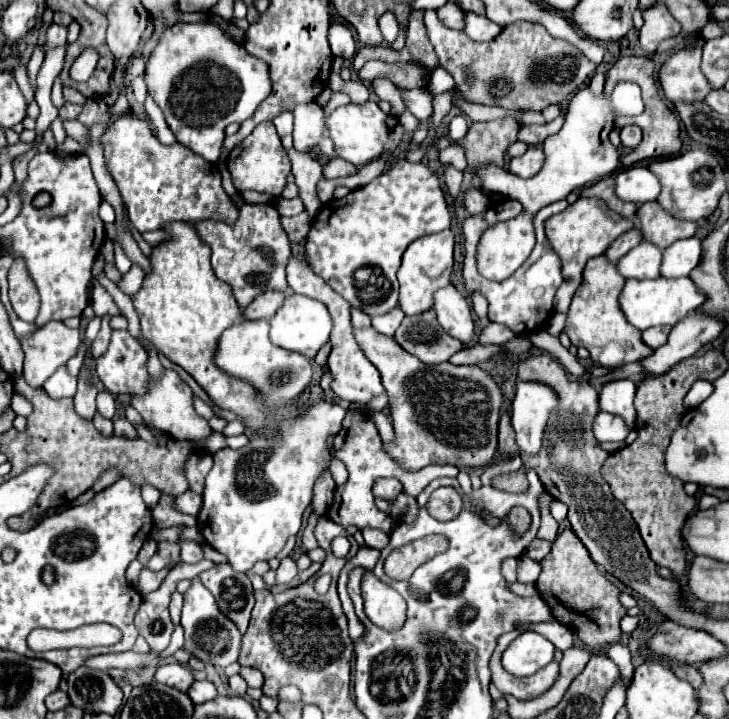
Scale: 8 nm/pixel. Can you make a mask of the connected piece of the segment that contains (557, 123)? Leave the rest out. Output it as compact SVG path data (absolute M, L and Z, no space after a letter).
M557 117L551 123L545 123L545 125L527 125L527 127L521 127L519 129L519 141L527 143L527 145L541 145L549 135L553 135L555 131L561 129L563 121L565 121L563 117Z

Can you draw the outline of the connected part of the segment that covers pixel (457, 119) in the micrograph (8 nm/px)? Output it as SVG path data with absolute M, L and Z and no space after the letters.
M455 115L449 123L449 137L465 137L469 129L469 117L467 115Z

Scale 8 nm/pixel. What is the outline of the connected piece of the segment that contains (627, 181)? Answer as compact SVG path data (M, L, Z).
M635 165L617 175L617 195L633 203L655 201L661 193L661 181L647 167Z

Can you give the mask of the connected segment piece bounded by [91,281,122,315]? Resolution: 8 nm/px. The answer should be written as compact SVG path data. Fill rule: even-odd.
M97 281L93 283L91 301L93 301L91 307L93 307L95 315L107 315L107 313L111 313L111 315L122 315L120 309L113 303L111 295L109 295Z

